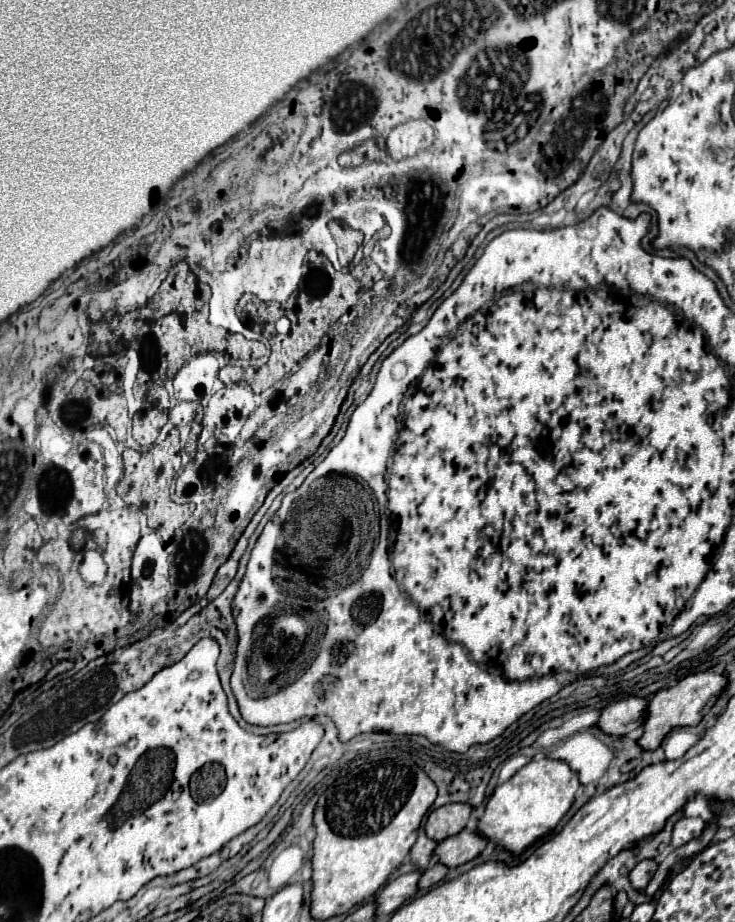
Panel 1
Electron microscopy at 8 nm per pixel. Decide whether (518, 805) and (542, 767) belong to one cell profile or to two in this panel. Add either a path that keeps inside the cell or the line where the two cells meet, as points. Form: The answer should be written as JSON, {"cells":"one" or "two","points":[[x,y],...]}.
{"cells":"one","points":[[537,791]]}

